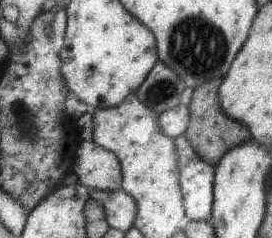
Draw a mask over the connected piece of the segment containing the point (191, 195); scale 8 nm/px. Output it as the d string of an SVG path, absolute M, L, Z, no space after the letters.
M186 135L175 138L185 215L190 221L211 220L215 168L195 152Z

